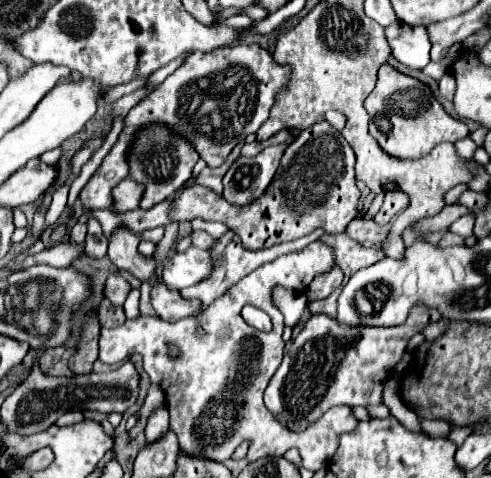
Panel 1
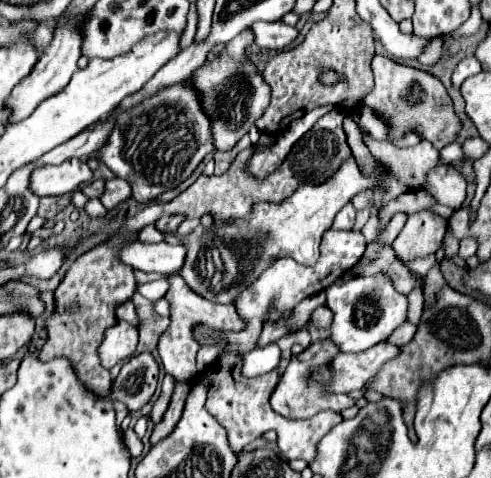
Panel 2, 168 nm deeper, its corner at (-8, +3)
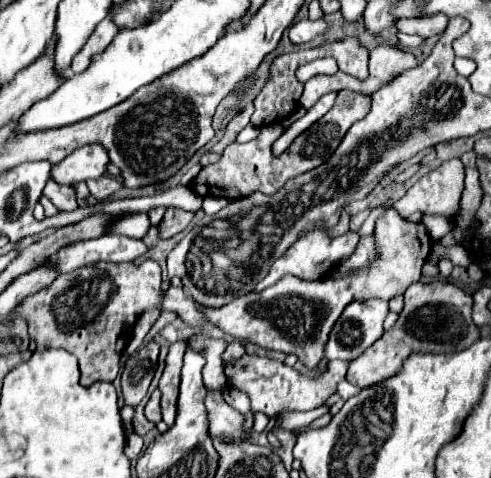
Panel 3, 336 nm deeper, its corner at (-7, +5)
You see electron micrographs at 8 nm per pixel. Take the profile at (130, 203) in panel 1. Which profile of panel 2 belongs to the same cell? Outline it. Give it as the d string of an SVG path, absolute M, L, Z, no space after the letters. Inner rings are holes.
M114 177L114 179L110 179L110 181L106 181L106 189L104 189L104 195L100 195L100 201L102 201L102 205L106 207L106 209L112 209L112 207L116 207L118 203L122 203L122 201L126 201L128 197L130 197L130 185L124 181L124 179L120 179L120 177Z

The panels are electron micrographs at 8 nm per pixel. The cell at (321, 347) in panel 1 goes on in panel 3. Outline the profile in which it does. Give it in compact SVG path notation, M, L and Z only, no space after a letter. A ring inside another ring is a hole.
M323 405L319 409L311 409L311 411L283 411L281 413L281 427L287 431L295 431L303 425L309 425L311 421L323 417L329 413L329 407Z

